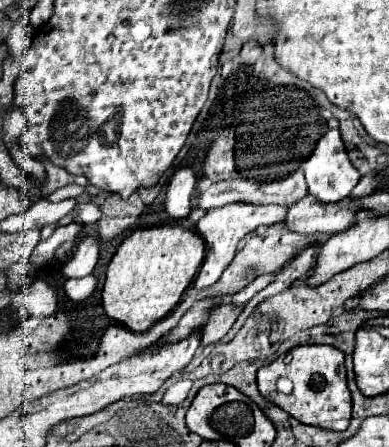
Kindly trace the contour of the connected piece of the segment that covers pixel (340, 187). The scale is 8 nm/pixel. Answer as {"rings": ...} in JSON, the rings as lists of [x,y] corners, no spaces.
{"rings":[[[329,130],[317,142],[313,154],[307,160],[303,160],[301,168],[305,172],[309,194],[315,196],[319,202],[339,202],[339,200],[343,200],[357,186],[357,182],[361,178],[359,172],[349,162],[345,150],[343,150],[343,142],[341,142],[341,136],[339,136],[339,130]]]}

